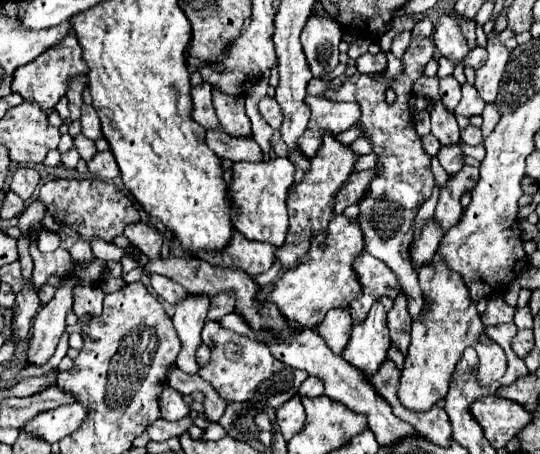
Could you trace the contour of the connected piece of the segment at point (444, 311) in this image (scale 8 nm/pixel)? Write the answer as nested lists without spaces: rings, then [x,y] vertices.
[[[433,256],[433,260],[429,264],[423,264],[423,268],[417,272],[425,296],[425,308],[421,310],[419,320],[413,322],[409,354],[403,364],[397,396],[405,408],[421,412],[429,410],[435,402],[445,398],[451,374],[455,370],[455,364],[459,362],[459,354],[463,354],[465,348],[473,346],[477,350],[481,386],[489,386],[491,382],[499,380],[507,370],[507,360],[505,352],[499,350],[499,346],[493,344],[493,340],[489,340],[489,336],[485,334],[479,312],[473,300],[469,302],[465,280],[461,280],[457,272],[449,272],[449,268],[441,264],[441,256]]]

